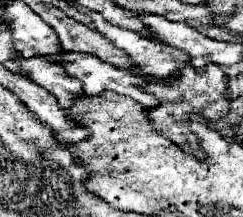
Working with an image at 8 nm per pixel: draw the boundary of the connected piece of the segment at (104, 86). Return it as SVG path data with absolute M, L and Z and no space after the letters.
M65 52L63 58L65 58L65 62L61 66L67 70L69 76L75 76L85 84L85 94L99 96L101 92L111 90L121 96L135 98L145 108L157 106L157 98L149 96L149 92L141 90L141 82L145 84L143 78L137 78L131 72L113 68L113 66L109 66L89 54Z

